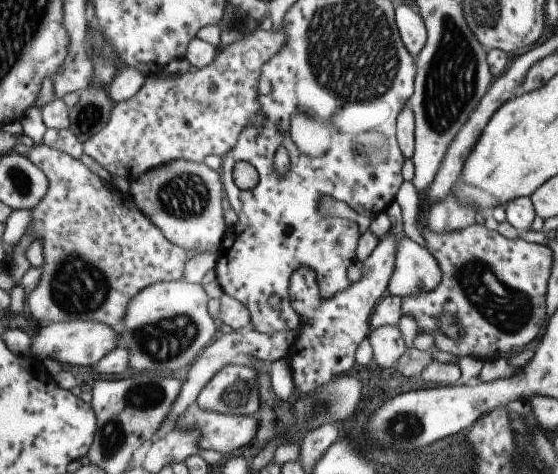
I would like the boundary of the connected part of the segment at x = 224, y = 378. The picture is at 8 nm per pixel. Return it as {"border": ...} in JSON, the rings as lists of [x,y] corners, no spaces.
{"border":[[[227,364],[199,391],[196,408],[227,415],[256,415],[257,372],[251,366]]]}

